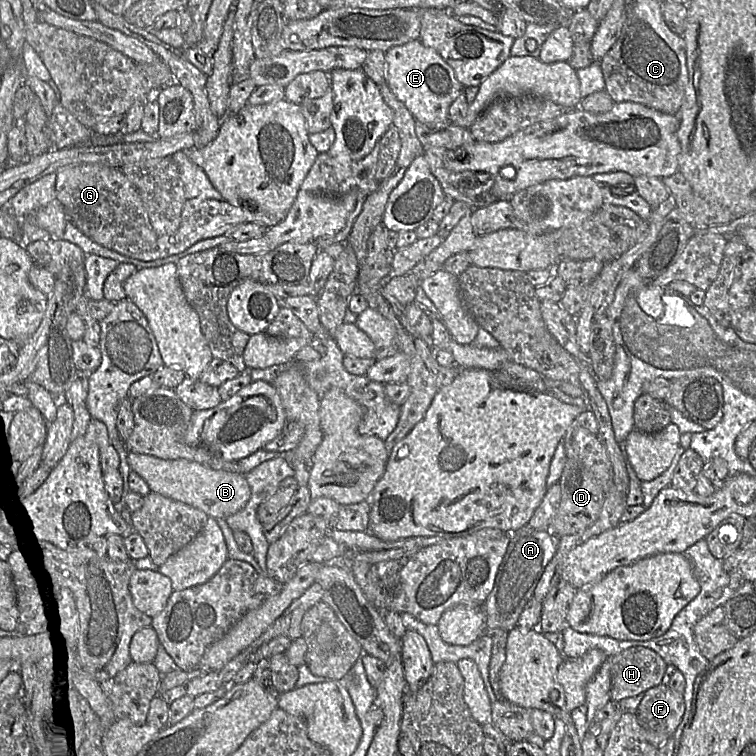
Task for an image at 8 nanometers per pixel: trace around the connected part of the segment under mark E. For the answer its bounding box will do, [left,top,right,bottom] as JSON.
[385,39,464,127]

